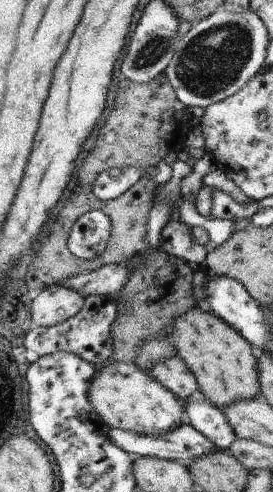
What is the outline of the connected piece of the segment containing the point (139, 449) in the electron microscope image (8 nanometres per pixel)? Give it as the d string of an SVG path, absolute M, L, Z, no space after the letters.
M187 421L180 423L176 429L168 431L167 433L160 433L160 435L138 435L134 431L124 431L124 429L107 427L104 429L110 443L114 443L116 447L120 447L122 451L126 451L131 456L150 456L158 457L165 460L176 460L184 463L186 466L194 463L196 457L202 457L206 453L216 453L221 447L216 447L212 441L206 439L192 424Z

